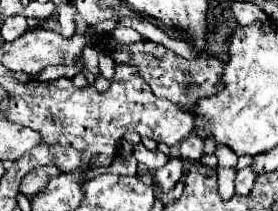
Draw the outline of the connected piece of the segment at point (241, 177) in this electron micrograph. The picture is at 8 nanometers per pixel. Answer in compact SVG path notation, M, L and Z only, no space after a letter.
M252 168L240 170L236 176L236 194L250 194L254 178L256 178L256 174L252 172Z

